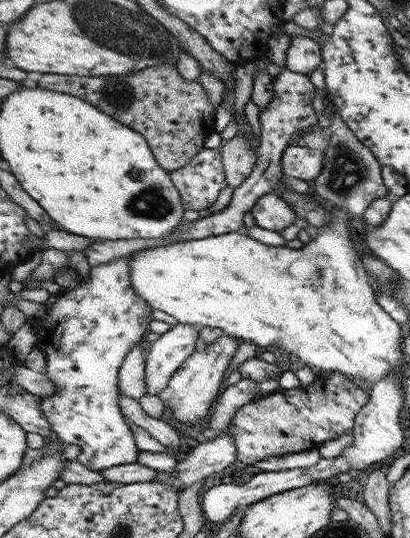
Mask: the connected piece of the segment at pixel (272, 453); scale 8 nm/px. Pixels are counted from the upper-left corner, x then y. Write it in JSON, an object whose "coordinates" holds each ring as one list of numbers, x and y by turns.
{"coordinates":[[320,373,312,384,300,385,294,390,284,390,261,396,243,405,230,420,231,431,234,433,236,460,245,464,253,464,269,457,281,457,292,453,311,450,329,440,337,440,338,436,351,433,355,427,355,418,370,397,369,391,358,388,357,384,347,375,341,373]]}

